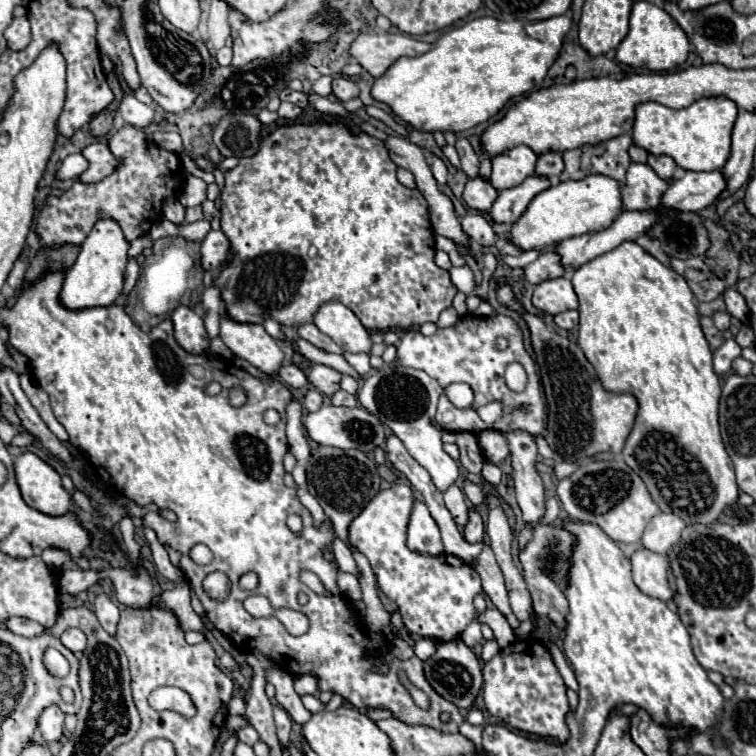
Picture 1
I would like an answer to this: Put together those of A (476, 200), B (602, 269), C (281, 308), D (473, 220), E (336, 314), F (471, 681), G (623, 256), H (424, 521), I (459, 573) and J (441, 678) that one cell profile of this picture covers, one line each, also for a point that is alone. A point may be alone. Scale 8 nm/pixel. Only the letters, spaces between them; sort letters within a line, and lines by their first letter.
A
B G
C
D
E
F J
H
I

